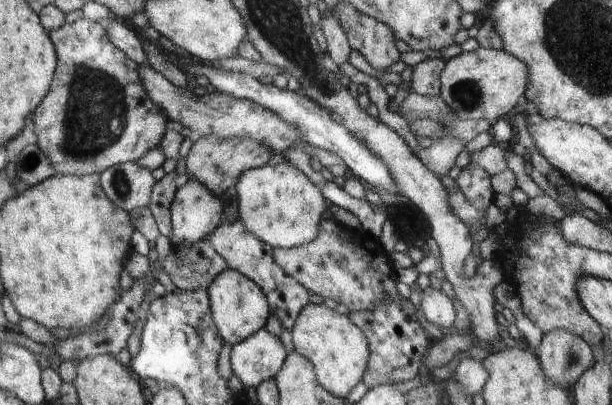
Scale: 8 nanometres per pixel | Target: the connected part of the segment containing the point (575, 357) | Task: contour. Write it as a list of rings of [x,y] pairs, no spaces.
[[[567,329],[545,333],[541,345],[534,352],[548,380],[566,389],[572,388],[595,360],[587,342]]]

